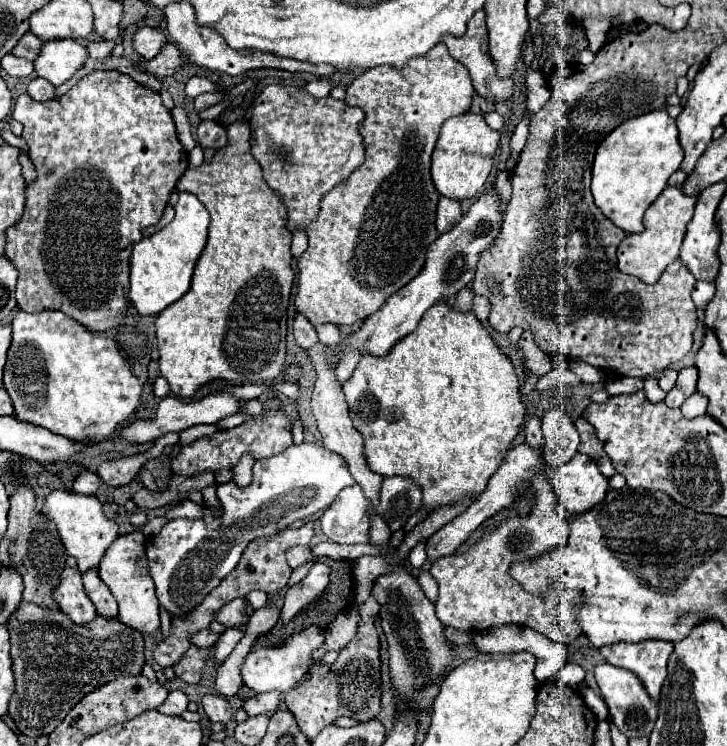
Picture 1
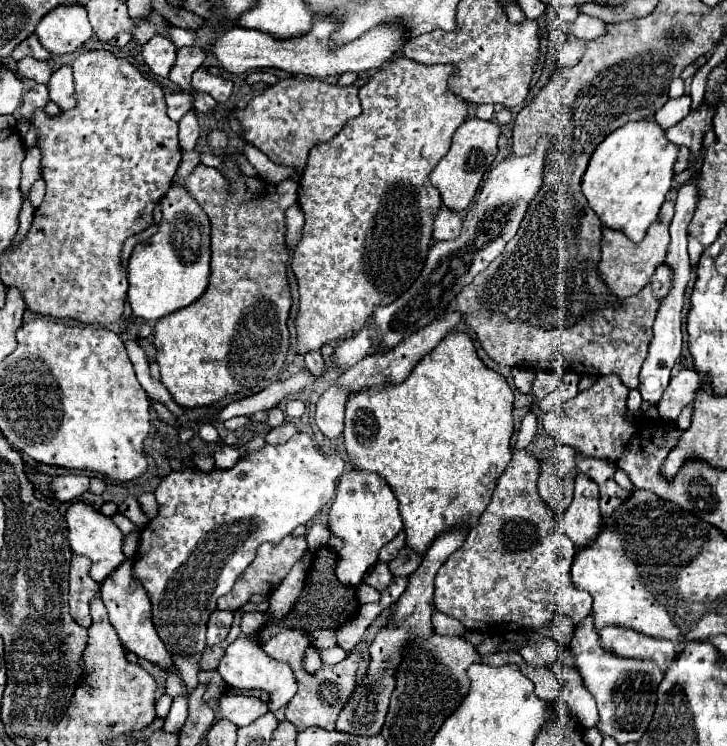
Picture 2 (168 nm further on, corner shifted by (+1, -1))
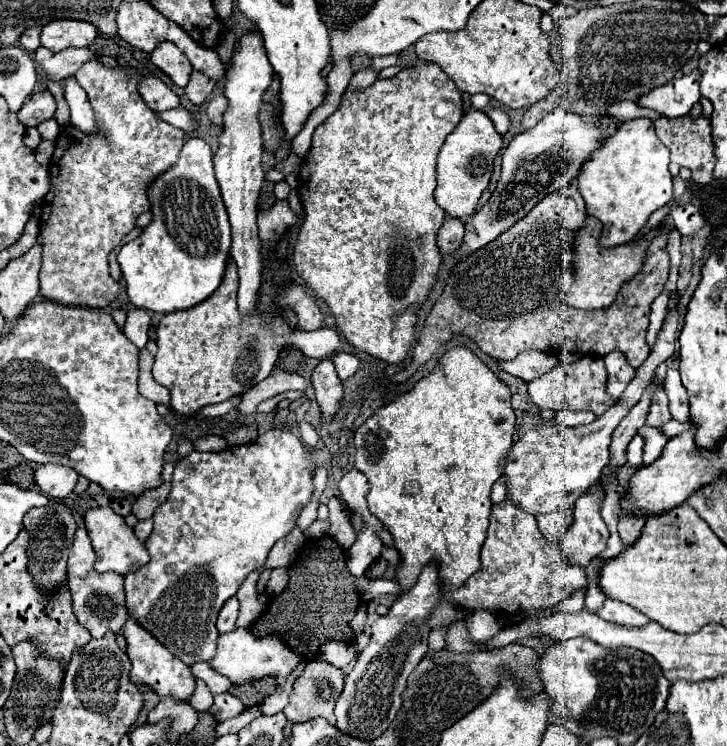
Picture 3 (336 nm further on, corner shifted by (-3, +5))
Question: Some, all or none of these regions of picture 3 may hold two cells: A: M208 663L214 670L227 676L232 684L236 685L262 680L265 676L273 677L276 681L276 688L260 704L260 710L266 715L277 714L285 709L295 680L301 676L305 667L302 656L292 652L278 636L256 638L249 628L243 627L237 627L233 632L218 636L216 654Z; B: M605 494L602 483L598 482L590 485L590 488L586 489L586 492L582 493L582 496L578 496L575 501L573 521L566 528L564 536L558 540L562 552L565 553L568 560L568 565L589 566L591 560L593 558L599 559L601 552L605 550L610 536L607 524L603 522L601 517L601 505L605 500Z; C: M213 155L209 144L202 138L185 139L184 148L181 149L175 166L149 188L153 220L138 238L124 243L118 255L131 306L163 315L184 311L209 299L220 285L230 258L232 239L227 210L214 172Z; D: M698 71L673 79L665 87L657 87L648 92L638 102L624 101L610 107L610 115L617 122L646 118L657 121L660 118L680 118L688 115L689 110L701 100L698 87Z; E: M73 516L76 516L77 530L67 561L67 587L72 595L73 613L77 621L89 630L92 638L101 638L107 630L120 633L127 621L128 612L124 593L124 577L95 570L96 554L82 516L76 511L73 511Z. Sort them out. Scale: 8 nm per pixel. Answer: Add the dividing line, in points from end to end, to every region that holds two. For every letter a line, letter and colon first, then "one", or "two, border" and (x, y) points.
A: one
B: one
C: one
D: two, border (637, 103), (656, 110), (664, 116)
E: one

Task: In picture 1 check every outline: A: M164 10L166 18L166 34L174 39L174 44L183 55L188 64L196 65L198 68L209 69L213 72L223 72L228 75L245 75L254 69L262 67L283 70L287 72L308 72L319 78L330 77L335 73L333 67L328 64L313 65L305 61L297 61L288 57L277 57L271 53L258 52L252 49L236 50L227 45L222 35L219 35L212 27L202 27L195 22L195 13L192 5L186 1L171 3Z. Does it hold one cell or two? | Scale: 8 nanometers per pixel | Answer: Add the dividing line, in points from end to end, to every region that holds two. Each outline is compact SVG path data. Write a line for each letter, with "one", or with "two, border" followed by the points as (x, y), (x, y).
A: one

